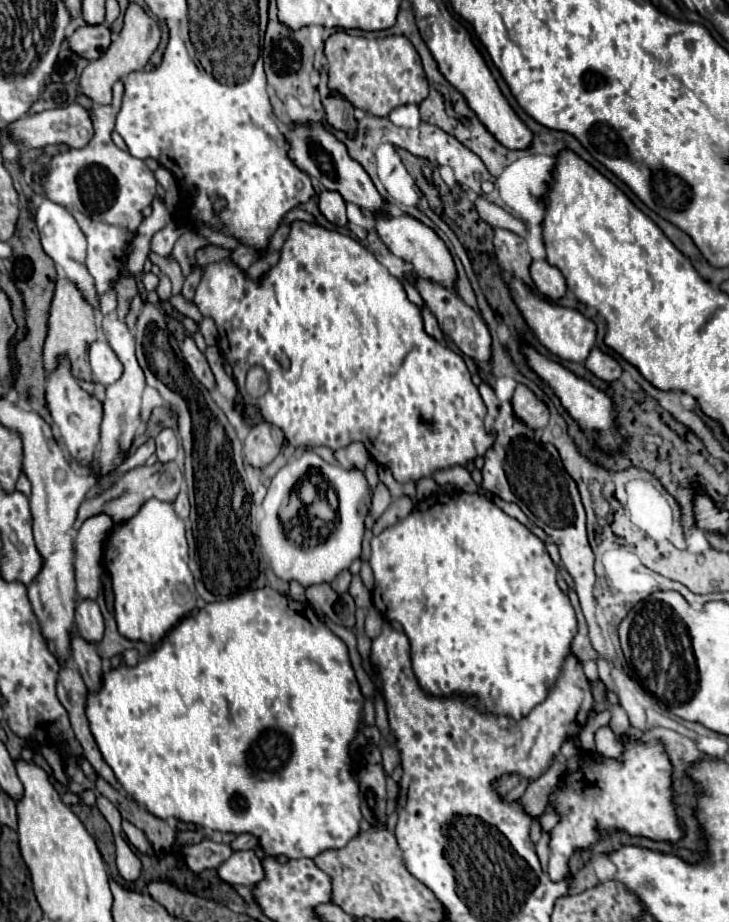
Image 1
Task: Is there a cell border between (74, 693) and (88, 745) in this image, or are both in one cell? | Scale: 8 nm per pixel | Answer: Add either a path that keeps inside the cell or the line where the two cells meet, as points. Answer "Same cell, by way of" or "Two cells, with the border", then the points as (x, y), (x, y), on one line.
Same cell, by way of (76, 719)

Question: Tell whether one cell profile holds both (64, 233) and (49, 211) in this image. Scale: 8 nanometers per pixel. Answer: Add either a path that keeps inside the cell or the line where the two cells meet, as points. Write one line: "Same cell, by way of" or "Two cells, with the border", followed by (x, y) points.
Same cell, by way of (64, 232)

